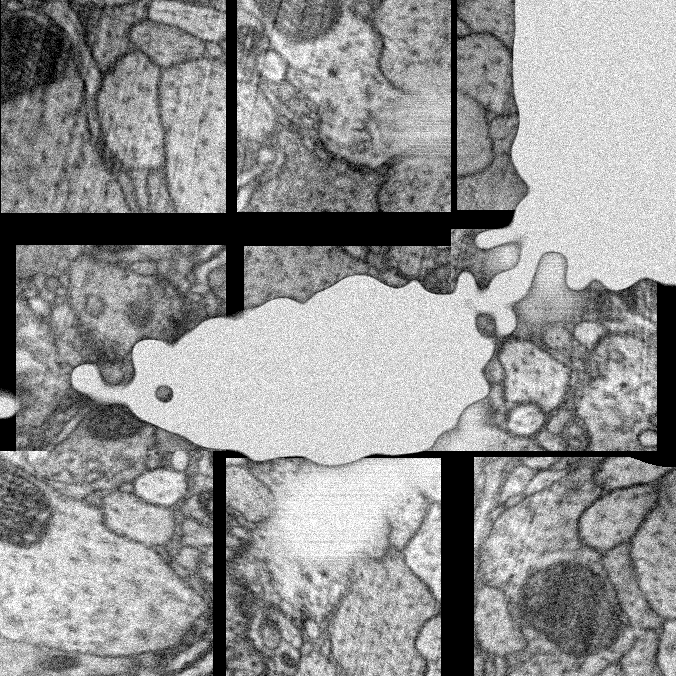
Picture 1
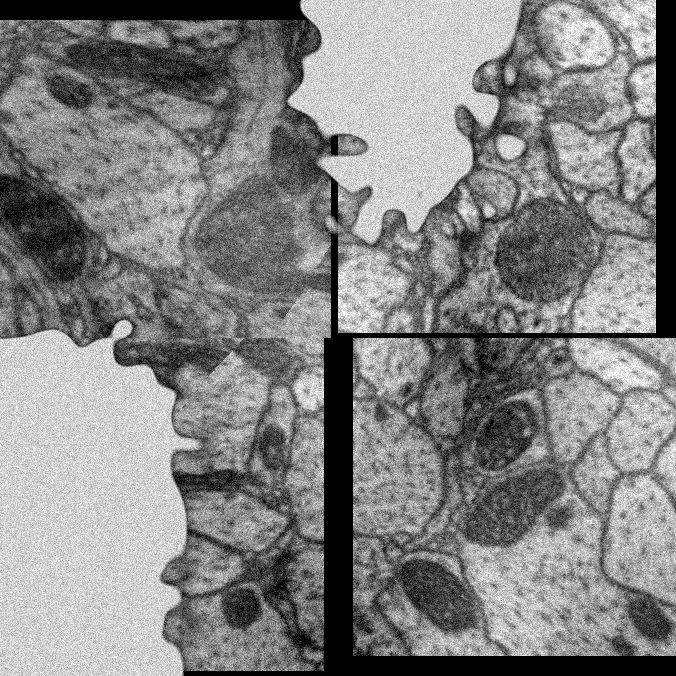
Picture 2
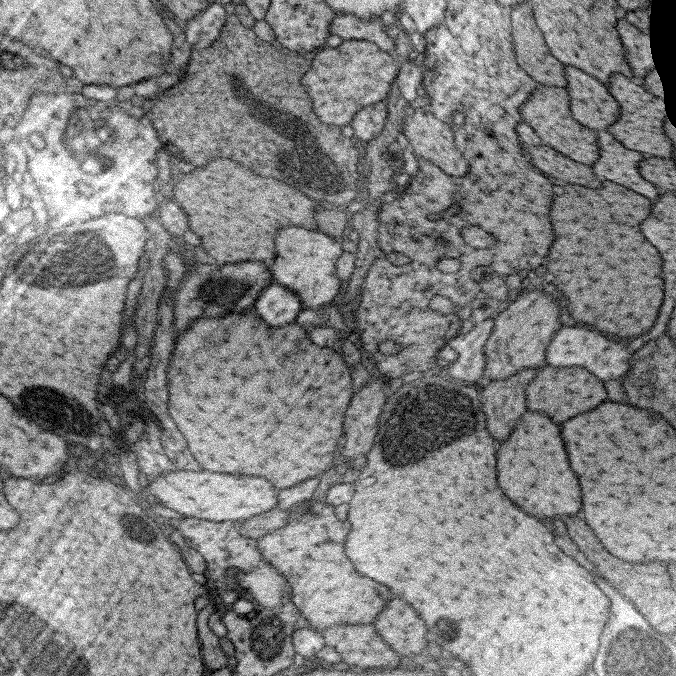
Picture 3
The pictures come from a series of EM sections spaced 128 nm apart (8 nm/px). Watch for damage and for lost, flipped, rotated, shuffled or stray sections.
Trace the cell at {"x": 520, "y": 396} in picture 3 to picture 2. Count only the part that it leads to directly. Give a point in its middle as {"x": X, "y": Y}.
{"x": 594, "y": 478}

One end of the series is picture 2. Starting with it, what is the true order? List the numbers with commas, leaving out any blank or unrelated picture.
2, 3, 1

